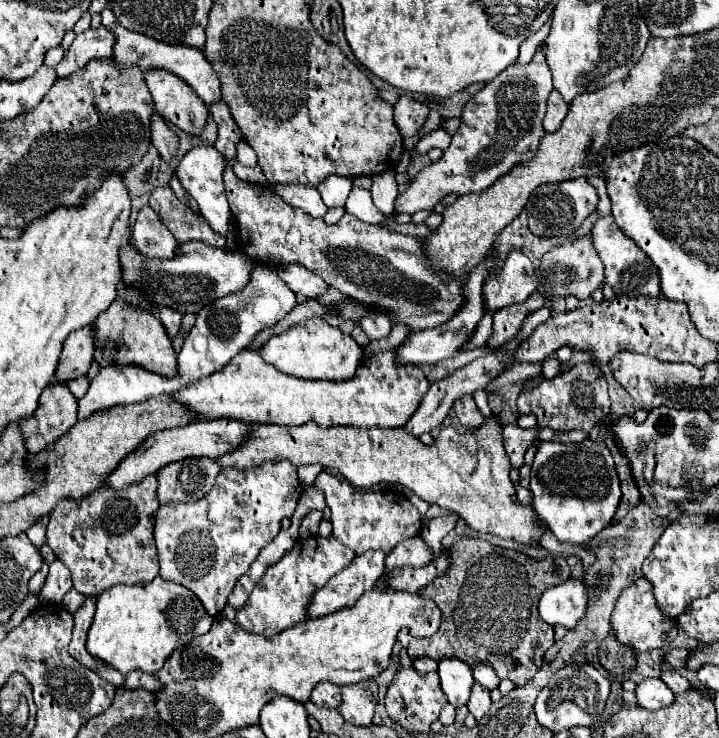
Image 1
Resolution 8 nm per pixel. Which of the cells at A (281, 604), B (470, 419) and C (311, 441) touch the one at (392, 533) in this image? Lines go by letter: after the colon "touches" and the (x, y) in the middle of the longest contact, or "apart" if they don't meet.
A: touches (344, 544)
B: apart
C: touches (346, 480)

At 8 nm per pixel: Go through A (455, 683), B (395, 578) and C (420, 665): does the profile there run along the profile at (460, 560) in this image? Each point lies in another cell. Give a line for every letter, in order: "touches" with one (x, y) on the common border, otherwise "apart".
A: touches (457, 658)
B: touches (440, 574)
C: touches (427, 656)

